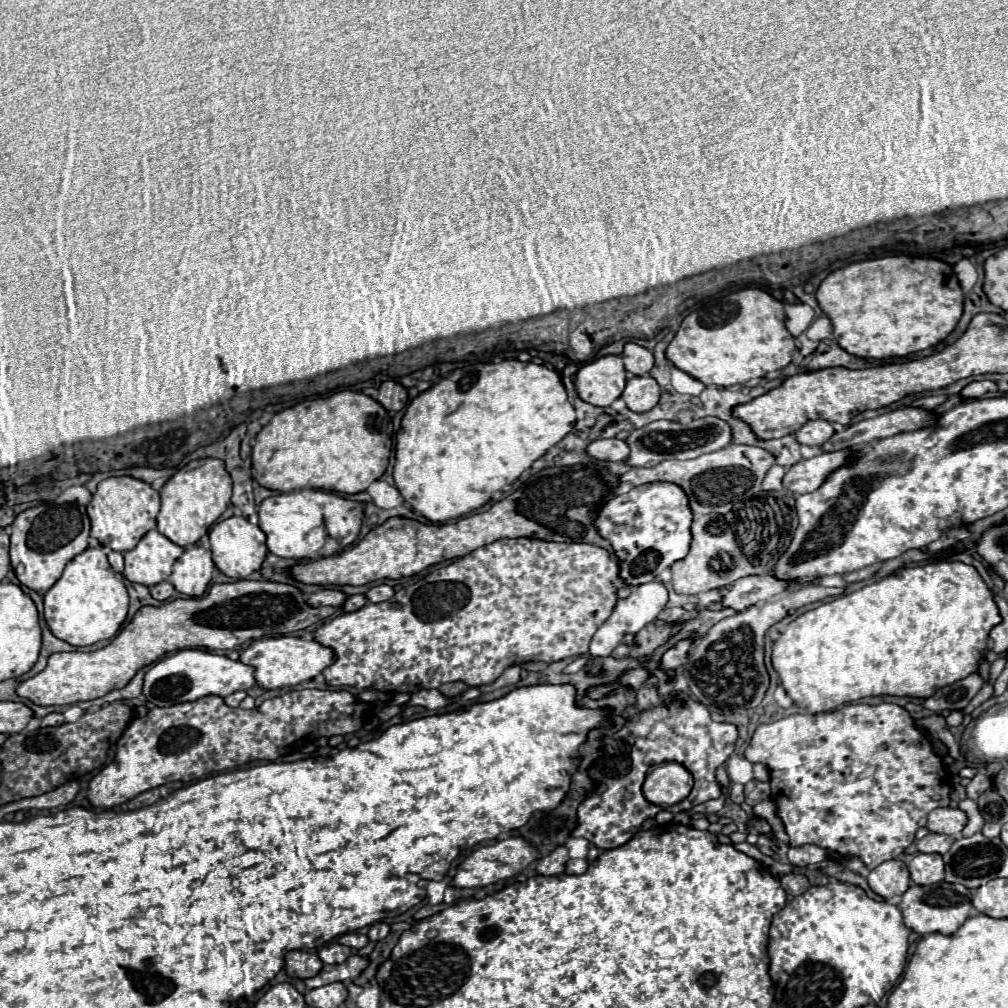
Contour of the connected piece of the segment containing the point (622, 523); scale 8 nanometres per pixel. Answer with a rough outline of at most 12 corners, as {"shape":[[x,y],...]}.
{"shape":[[678,484],[608,500],[594,524],[628,586],[652,582],[690,550]]}

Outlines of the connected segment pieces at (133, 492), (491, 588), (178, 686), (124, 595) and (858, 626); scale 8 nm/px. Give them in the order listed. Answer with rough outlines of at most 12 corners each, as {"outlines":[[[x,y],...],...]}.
{"outlines":[[[130,476],[98,484],[92,536],[134,550],[156,528],[158,492]],[[504,538],[316,630],[330,686],[492,684],[588,654],[626,586]],[[208,650],[154,664],[142,694],[154,706],[226,698],[256,686],[254,668]],[[88,548],[44,594],[52,634],[76,648],[114,638],[128,592]],[[904,566],[790,622],[812,714],[926,700],[1002,616],[974,566]]]}

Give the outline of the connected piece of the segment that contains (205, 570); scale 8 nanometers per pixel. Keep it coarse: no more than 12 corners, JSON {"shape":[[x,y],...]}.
{"shape":[[194,546],[176,560],[168,582],[200,598],[212,580],[212,552]]}

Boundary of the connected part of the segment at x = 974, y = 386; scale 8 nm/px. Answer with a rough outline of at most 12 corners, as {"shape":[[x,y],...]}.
{"shape":[[990,380],[972,382],[962,390],[964,398],[982,398],[998,392]]}

